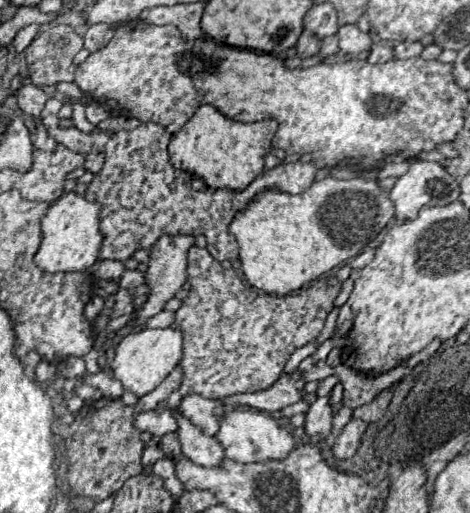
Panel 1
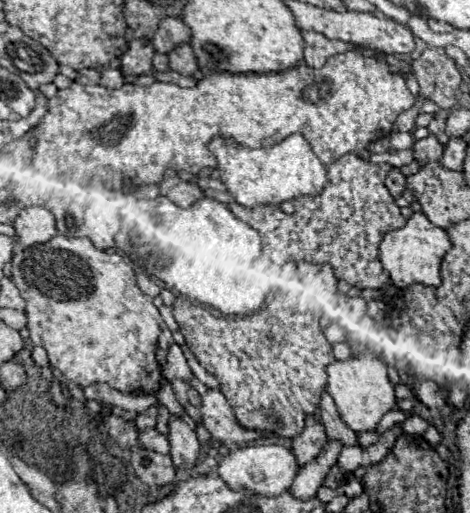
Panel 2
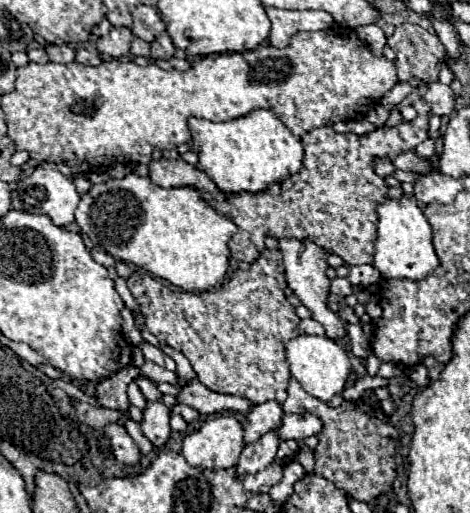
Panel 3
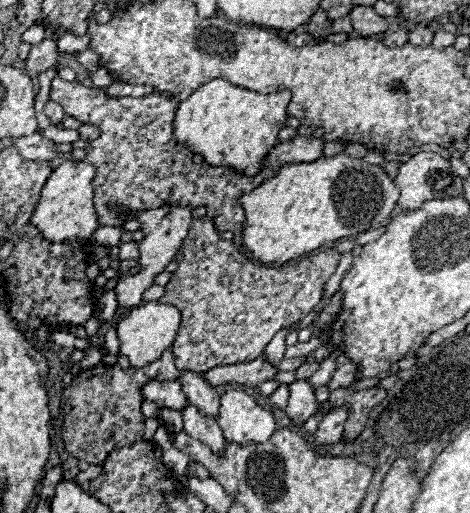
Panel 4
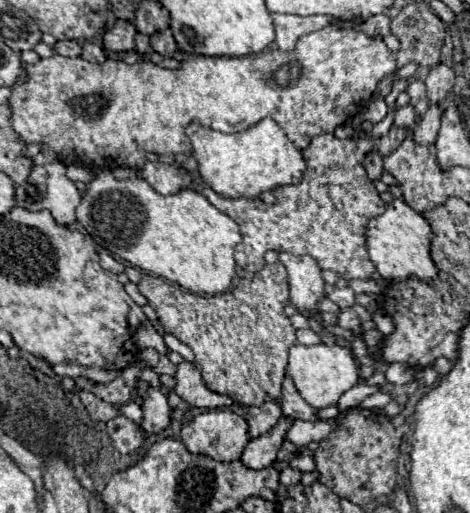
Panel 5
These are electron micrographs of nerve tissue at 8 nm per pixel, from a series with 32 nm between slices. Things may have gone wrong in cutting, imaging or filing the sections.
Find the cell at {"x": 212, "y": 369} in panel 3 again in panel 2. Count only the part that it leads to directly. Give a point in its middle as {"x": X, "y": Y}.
{"x": 272, "y": 368}

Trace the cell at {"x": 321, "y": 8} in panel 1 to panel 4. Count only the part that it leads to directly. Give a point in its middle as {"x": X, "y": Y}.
{"x": 337, "y": 3}

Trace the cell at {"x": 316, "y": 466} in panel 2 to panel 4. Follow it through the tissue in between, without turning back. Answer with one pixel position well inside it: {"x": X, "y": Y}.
{"x": 206, "y": 429}

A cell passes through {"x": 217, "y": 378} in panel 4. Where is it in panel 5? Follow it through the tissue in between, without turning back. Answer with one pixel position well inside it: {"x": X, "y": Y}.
{"x": 189, "y": 386}

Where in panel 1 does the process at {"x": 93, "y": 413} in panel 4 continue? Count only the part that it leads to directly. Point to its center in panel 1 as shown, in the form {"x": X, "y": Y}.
{"x": 102, "y": 452}

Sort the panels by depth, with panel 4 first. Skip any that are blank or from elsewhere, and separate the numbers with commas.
4, 3, 1, 5, 2

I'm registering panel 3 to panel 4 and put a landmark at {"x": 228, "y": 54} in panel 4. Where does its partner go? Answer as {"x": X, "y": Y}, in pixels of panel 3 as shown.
{"x": 252, "y": 84}

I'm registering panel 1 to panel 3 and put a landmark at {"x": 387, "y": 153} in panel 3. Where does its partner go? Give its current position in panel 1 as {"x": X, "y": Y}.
{"x": 88, "y": 151}

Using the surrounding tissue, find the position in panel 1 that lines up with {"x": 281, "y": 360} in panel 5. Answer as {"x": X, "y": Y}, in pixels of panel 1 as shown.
{"x": 188, "y": 346}

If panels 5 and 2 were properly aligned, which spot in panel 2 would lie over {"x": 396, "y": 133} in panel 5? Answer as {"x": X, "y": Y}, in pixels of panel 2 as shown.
{"x": 418, "y": 161}

